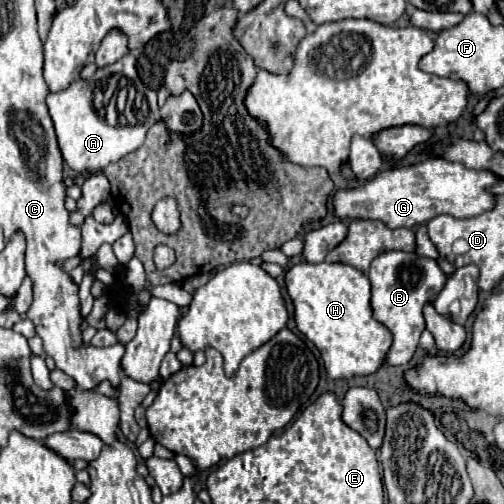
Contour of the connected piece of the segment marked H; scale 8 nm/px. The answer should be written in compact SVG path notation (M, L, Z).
M299 262L285 272L285 288L293 302L295 324L321 352L329 378L367 376L383 364L391 332L371 316L371 286L361 270L341 262Z

